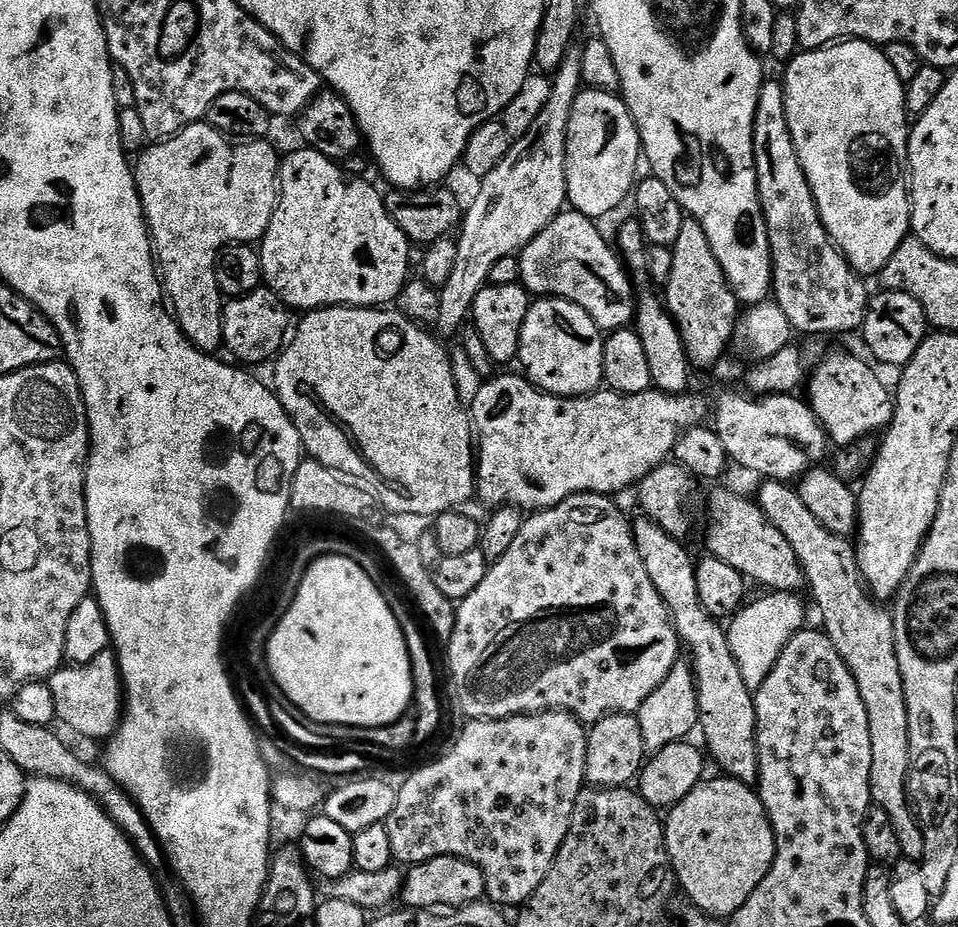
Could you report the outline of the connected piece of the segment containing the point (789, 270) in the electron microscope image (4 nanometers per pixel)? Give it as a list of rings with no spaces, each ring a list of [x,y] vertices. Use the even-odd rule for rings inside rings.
[[[765,79],[760,88],[758,110],[754,114],[754,158],[760,205],[770,238],[774,303],[782,306],[782,314],[790,318],[793,330],[805,332],[808,338],[863,329],[870,291],[864,285],[865,277],[849,266],[848,259],[824,229],[790,134],[784,85],[779,79]]]

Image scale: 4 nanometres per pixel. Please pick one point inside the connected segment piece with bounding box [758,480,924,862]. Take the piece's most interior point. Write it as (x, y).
(862, 630)

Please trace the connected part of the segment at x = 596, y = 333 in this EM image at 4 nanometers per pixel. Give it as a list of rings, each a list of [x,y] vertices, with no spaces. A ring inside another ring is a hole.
[[[536,298],[529,303],[526,322],[522,326],[518,364],[524,367],[523,375],[543,392],[552,396],[590,396],[604,384],[602,354],[605,339],[605,333],[592,321],[590,314],[582,310],[582,306],[569,300]]]

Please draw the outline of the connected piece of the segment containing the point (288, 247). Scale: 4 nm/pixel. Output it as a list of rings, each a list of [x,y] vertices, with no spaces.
[[[300,146],[297,152],[286,155],[280,161],[280,179],[278,181],[278,199],[276,209],[270,218],[270,226],[265,230],[262,239],[258,244],[260,253],[260,275],[263,283],[273,292],[282,298],[282,302],[288,305],[289,309],[301,308],[301,313],[315,312],[317,308],[380,308],[388,306],[395,301],[396,296],[402,290],[402,286],[408,283],[408,248],[410,242],[406,234],[392,221],[388,213],[388,205],[383,195],[376,193],[376,188],[364,178],[353,178],[344,171],[337,161],[318,154],[314,149],[307,146]]]

